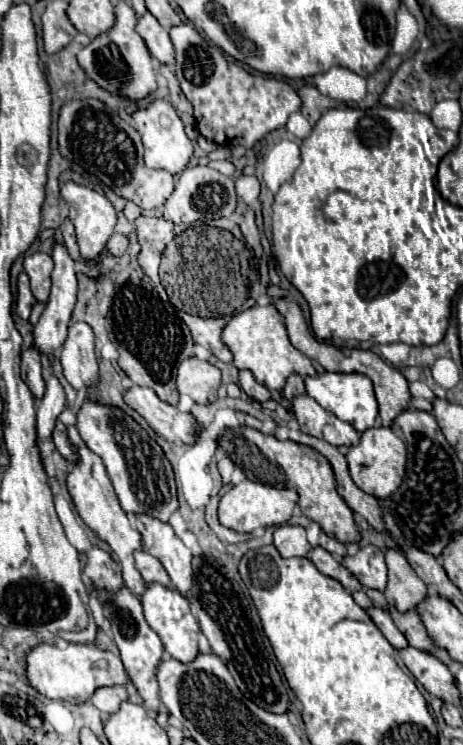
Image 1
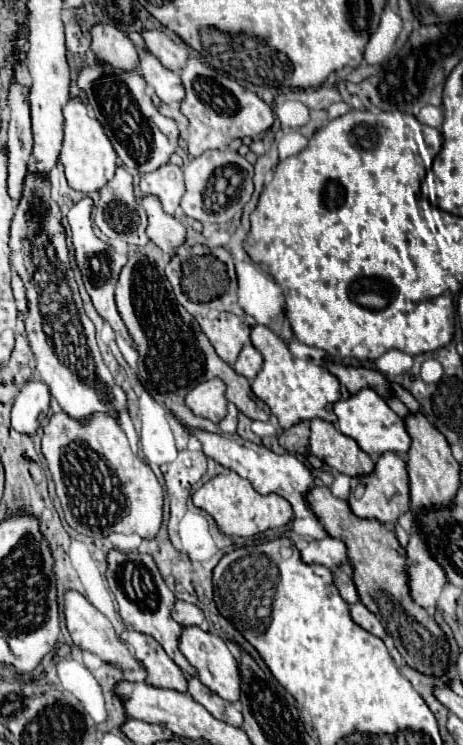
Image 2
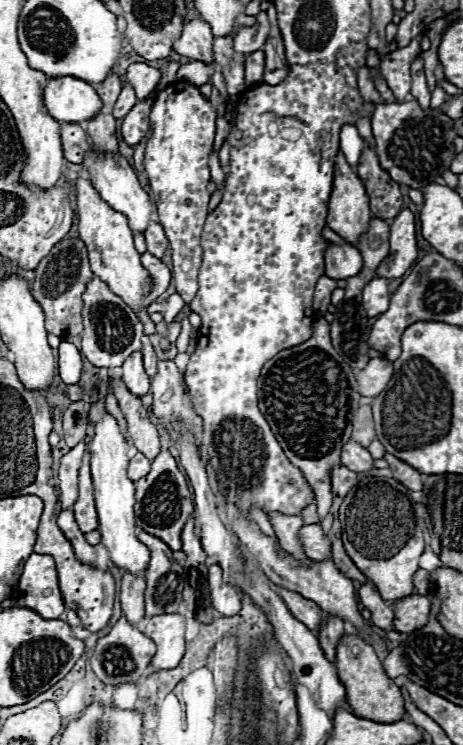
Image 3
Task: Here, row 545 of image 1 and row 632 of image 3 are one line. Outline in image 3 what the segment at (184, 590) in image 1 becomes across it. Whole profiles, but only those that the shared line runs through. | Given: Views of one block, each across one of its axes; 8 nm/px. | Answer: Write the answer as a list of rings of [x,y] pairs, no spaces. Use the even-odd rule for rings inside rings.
[[[180,614],[152,616],[144,624],[144,634],[156,644],[156,654],[150,662],[154,672],[172,670],[184,656],[184,620]]]

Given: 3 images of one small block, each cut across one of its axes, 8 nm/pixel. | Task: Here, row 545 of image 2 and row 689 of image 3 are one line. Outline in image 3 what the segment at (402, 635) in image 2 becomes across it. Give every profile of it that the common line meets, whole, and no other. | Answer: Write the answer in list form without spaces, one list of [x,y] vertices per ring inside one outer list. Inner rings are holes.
[[[346,634],[336,644],[336,668],[340,682],[346,688],[346,704],[354,716],[376,722],[396,722],[402,718],[406,710],[400,686],[396,686],[394,680],[386,676],[374,648],[368,642],[364,642],[358,634]]]

